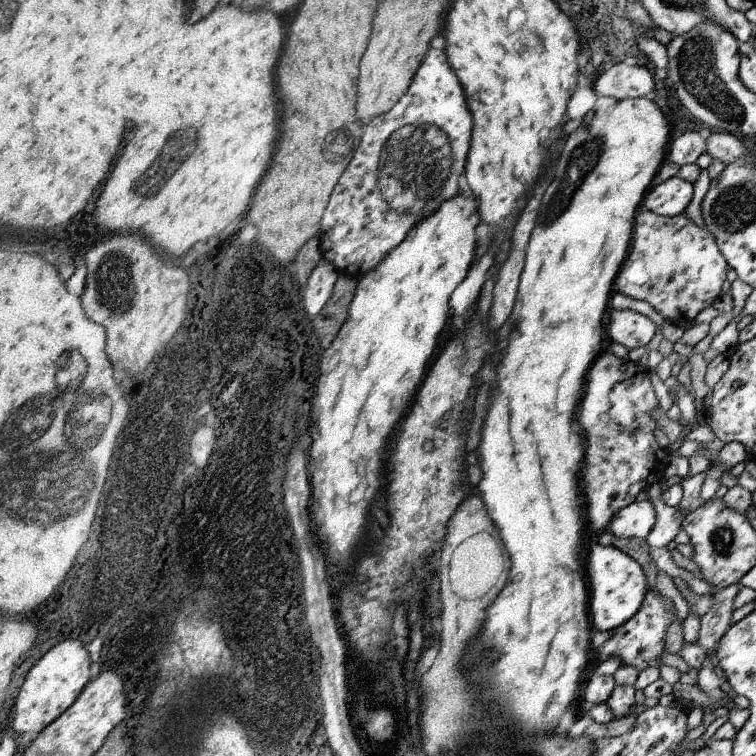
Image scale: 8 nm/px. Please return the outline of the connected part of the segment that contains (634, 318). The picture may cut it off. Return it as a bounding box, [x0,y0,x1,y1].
[607,310,659,350]

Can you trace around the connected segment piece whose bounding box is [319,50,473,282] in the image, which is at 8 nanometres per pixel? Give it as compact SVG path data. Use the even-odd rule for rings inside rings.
M429 50L401 100L395 102L387 114L373 118L363 128L361 142L353 150L353 156L329 198L319 230L323 260L333 262L339 274L351 276L357 282L363 278L363 274L375 270L383 258L405 240L411 228L433 216L441 208L443 200L457 194L457 180L463 172L469 148L469 128L473 122L463 84L459 82L459 76L455 76L451 64L447 64L445 56L447 54L443 50Z

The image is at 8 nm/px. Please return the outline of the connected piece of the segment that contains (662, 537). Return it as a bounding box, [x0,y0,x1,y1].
[647,480,683,548]

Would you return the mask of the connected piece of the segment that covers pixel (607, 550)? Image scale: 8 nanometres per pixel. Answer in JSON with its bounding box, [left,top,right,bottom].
[587,544,647,632]

